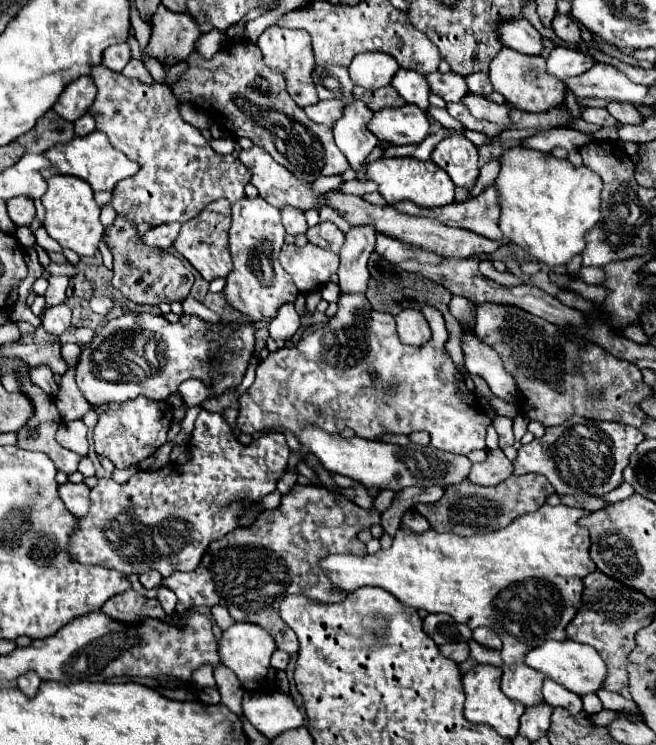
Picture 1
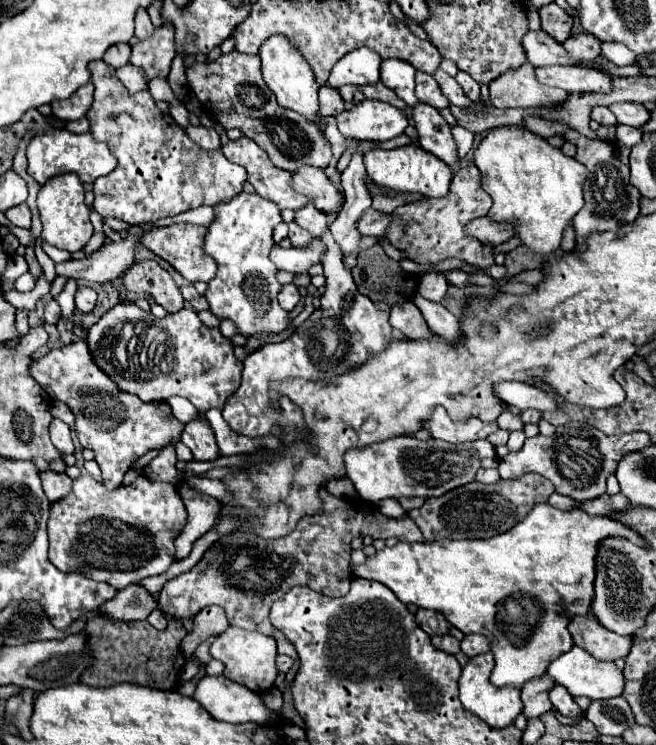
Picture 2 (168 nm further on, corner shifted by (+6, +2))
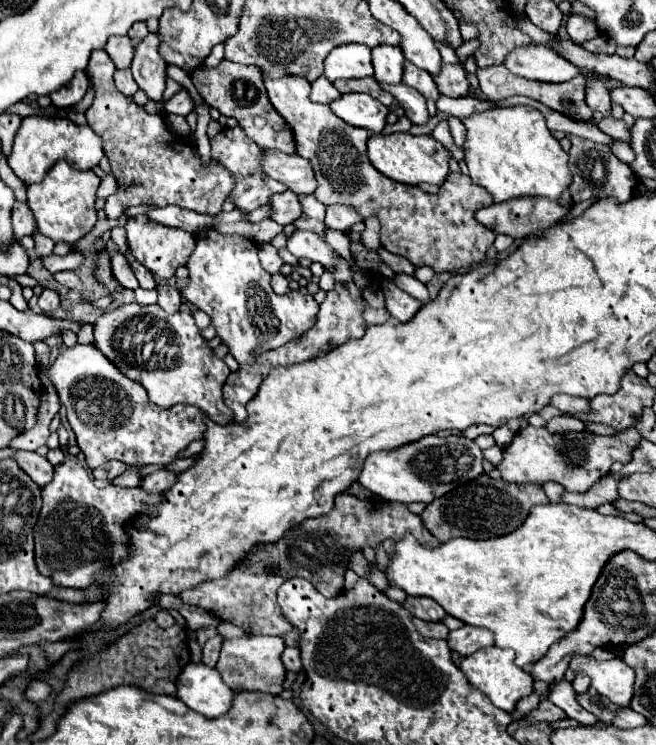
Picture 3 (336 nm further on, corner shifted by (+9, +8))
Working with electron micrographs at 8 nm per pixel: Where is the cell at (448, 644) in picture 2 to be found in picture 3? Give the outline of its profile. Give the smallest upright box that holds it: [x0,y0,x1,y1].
[414,620,448,638]

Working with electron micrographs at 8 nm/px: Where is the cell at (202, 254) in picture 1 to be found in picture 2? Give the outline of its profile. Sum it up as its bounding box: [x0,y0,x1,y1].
[143,224,215,282]

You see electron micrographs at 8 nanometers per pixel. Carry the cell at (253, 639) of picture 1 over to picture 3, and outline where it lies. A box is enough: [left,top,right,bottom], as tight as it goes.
[216,636,286,694]

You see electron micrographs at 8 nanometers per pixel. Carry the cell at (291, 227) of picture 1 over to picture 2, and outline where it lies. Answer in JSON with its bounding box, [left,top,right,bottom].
[287,222,313,246]

